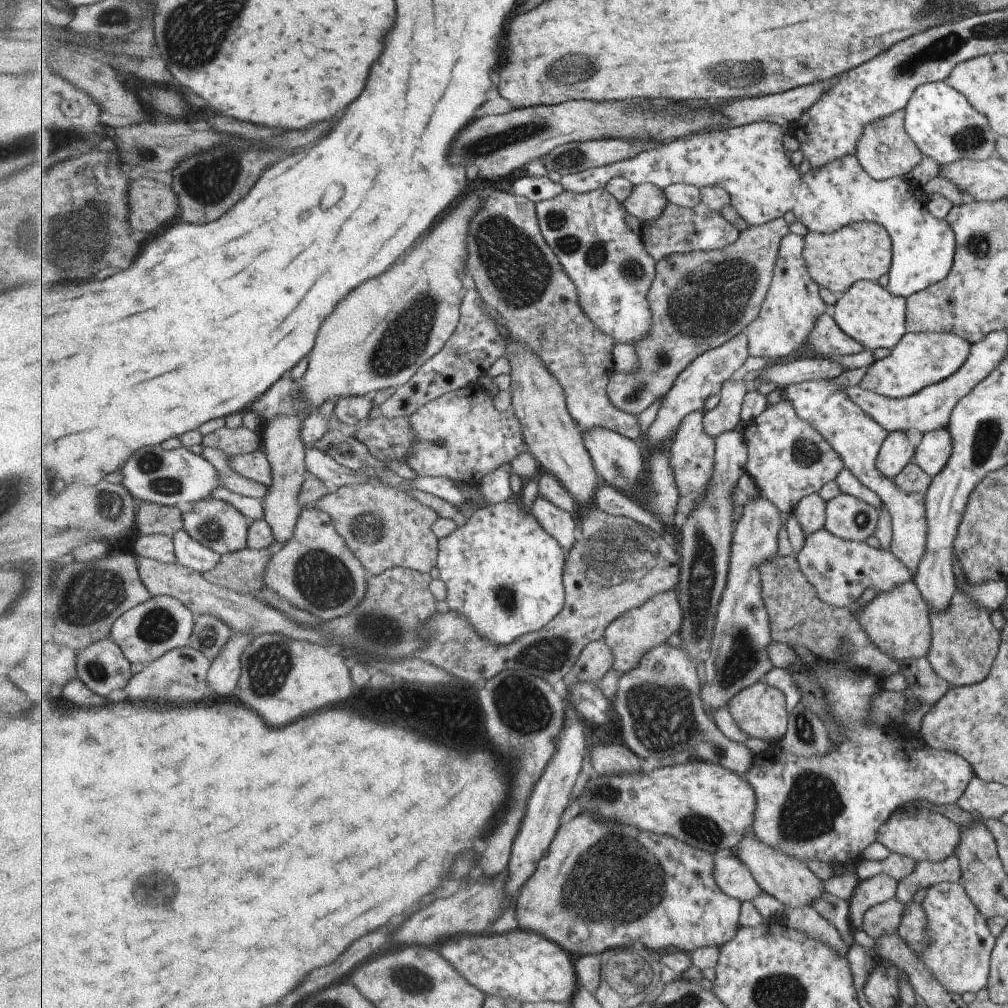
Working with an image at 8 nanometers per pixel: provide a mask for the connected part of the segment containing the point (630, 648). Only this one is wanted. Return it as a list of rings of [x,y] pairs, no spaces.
[[[668,590],[651,597],[640,607],[618,616],[608,627],[604,638],[614,654],[614,669],[624,675],[635,668],[642,656],[654,646],[669,640],[671,634],[679,634],[684,621],[684,612],[678,590]]]

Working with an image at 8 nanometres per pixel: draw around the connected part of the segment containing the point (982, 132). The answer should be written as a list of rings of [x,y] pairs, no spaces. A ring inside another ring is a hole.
[[[945,80],[916,86],[903,109],[905,132],[921,154],[926,154],[937,164],[946,165],[960,158],[984,159],[996,156],[994,140],[997,135],[987,124],[987,119],[975,112],[967,99]]]

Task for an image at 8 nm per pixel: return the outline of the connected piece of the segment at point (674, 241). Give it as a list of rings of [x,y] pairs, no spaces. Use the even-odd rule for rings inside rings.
[[[669,202],[659,219],[643,223],[641,235],[650,255],[658,262],[665,256],[669,257],[675,253],[724,249],[738,240],[740,232],[731,222],[723,218],[723,214],[714,211],[703,202],[691,208]],[[667,214],[677,214],[677,216],[667,216]]]

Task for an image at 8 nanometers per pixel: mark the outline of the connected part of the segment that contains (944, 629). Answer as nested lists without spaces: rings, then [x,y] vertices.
[[[954,555],[951,571],[955,578],[951,604],[942,613],[929,611],[931,641],[925,656],[935,674],[947,682],[949,688],[981,682],[990,672],[1000,643],[1000,631],[993,628],[989,612],[976,607],[961,592],[964,575],[961,564]]]

